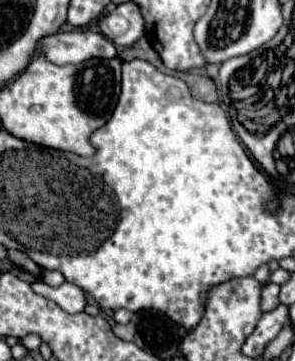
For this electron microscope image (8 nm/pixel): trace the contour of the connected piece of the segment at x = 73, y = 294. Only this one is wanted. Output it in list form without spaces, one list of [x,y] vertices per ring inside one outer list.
[[[38,280],[36,284],[32,284],[32,288],[34,288],[34,292],[38,292],[40,296],[46,296],[46,298],[54,300],[60,308],[64,308],[64,310],[70,312],[70,314],[82,312],[84,306],[86,306],[86,296],[84,296],[84,292],[82,292],[78,286],[70,284],[70,282],[60,284],[60,288],[52,288],[52,286],[48,286],[48,284],[44,284],[44,282]]]

